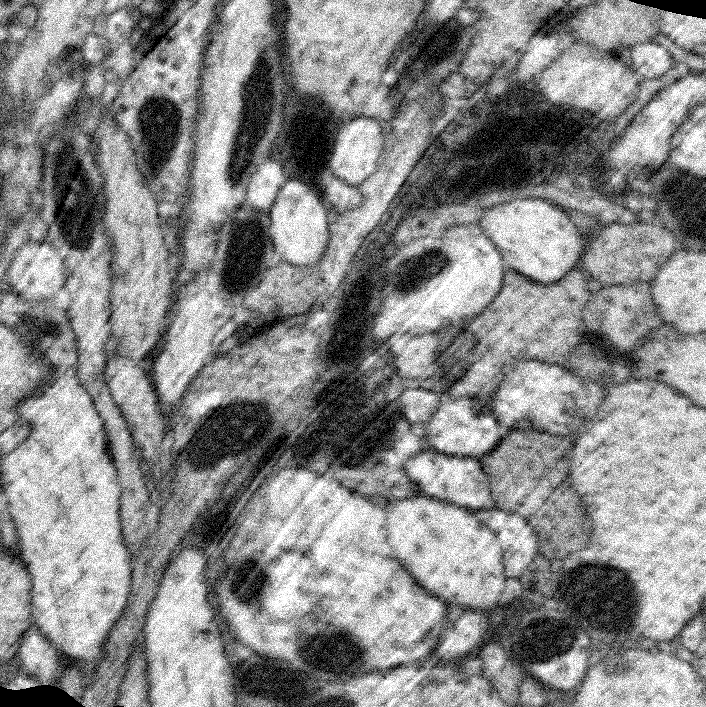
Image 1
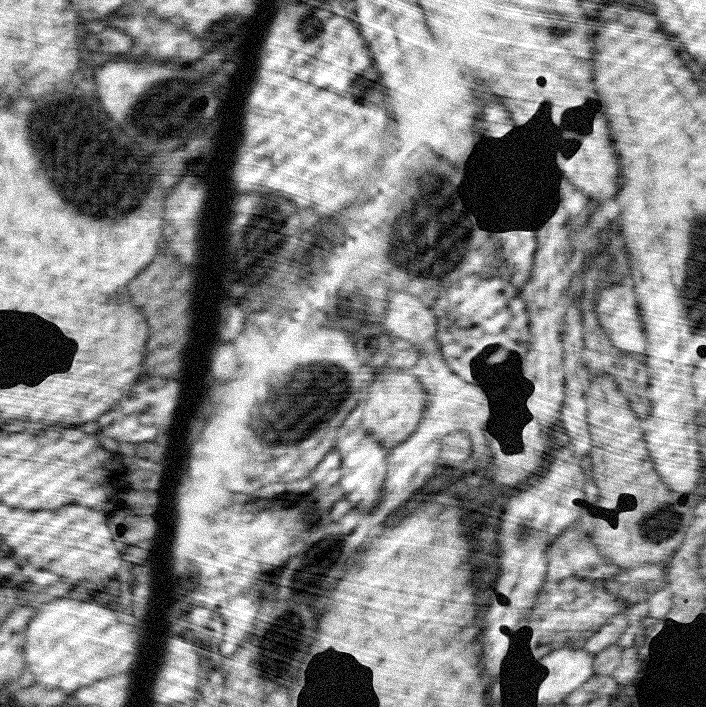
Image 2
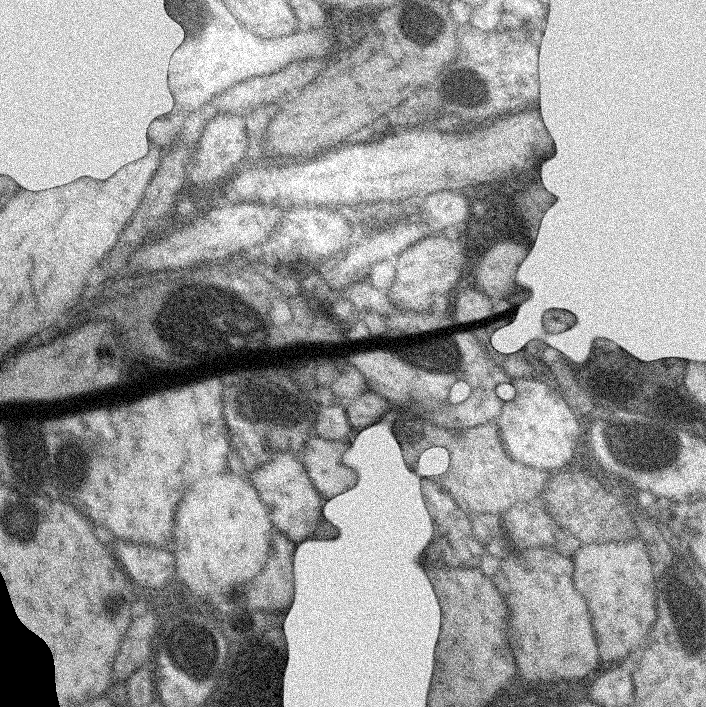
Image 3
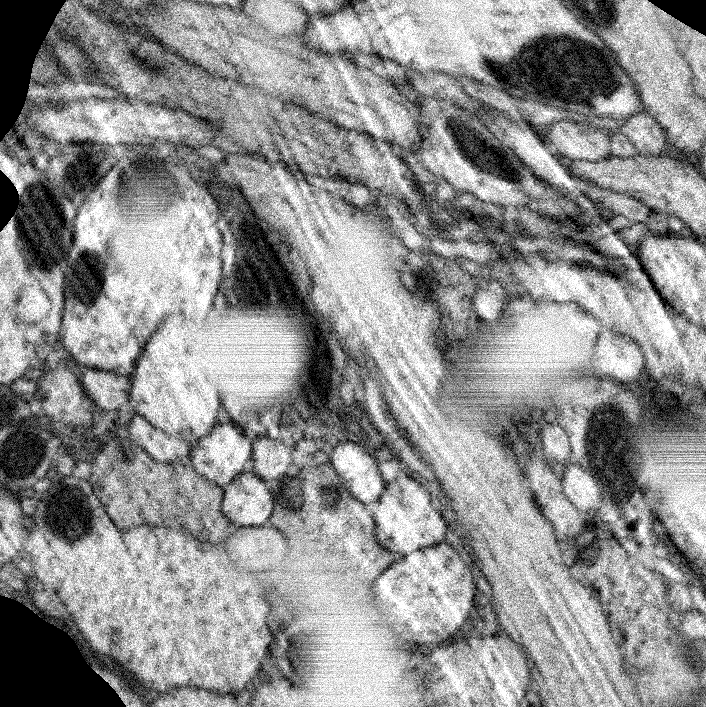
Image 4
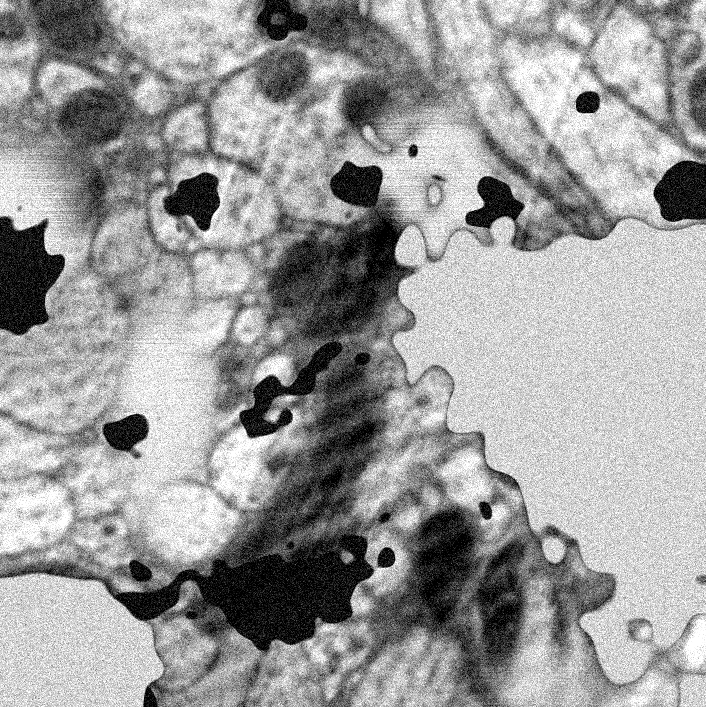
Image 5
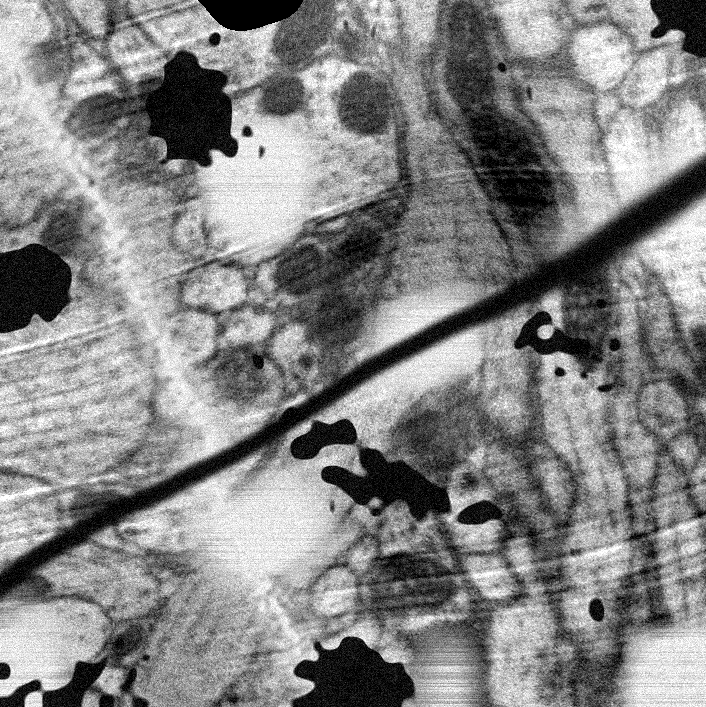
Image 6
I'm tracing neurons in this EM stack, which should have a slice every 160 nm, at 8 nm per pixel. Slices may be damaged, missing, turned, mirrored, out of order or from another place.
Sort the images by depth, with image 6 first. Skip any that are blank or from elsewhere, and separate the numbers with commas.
6, 4, 5, 1, 3, 2

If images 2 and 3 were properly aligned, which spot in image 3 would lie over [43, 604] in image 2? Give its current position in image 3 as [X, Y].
[705, 589]

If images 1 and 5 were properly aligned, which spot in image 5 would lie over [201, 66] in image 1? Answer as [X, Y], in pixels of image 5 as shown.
[566, 588]

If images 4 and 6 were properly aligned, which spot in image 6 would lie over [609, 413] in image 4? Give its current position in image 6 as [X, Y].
[421, 570]

